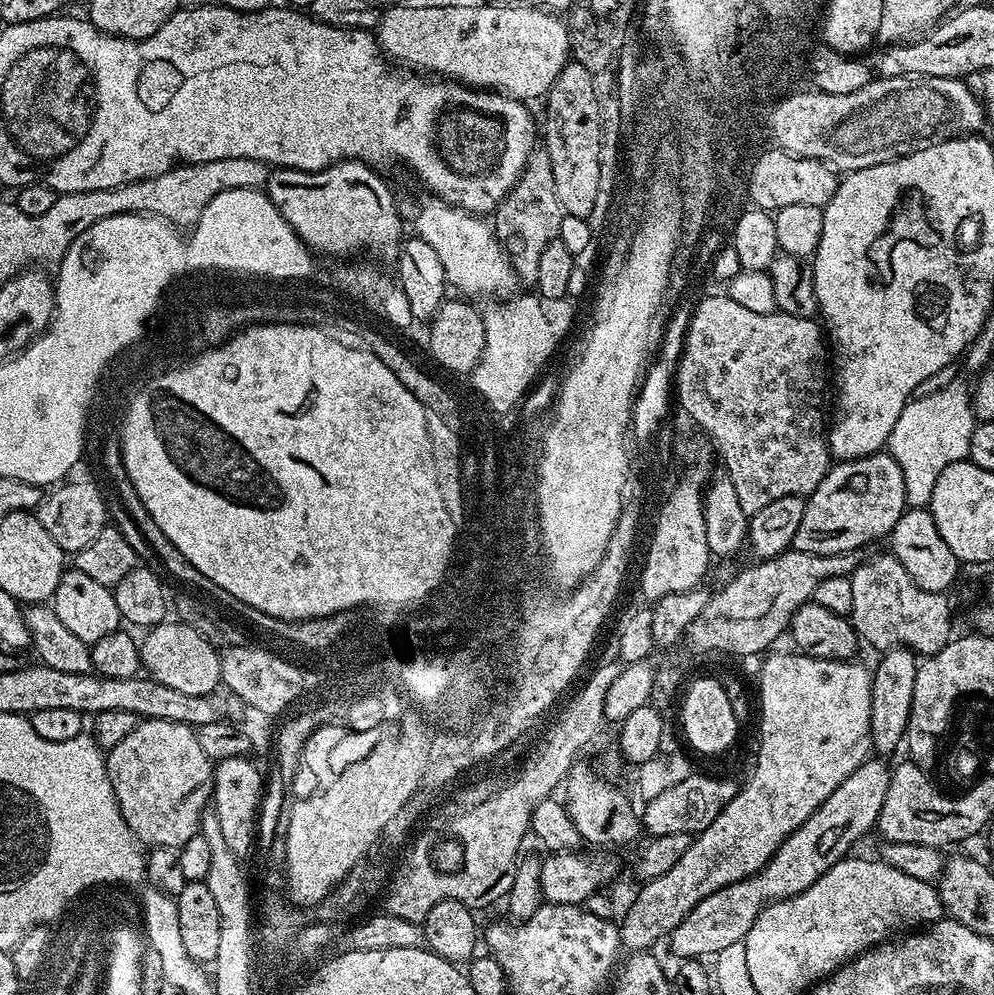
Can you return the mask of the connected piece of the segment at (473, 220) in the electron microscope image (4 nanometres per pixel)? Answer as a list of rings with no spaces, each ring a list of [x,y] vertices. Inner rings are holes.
[[[431,194],[423,197],[425,200],[421,202],[421,212],[416,216],[415,235],[422,238],[422,242],[428,243],[430,247],[438,254],[439,260],[442,261],[442,270],[446,274],[449,285],[454,289],[457,288],[459,295],[464,298],[476,298],[472,296],[496,296],[492,298],[508,298],[513,295],[512,292],[518,288],[518,281],[514,270],[510,266],[508,256],[504,252],[504,247],[500,245],[500,241],[496,238],[493,225],[488,224],[487,219],[481,218],[479,215],[471,212],[464,212],[461,208],[450,206],[446,202],[442,202],[437,196]]]

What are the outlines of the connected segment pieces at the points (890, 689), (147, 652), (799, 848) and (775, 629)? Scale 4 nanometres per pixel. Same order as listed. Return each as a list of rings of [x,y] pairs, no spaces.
[[[889,648],[881,656],[884,657],[877,662],[876,668],[871,669],[870,734],[872,735],[872,752],[888,758],[888,755],[899,744],[901,747],[906,740],[910,702],[914,702],[914,678],[918,656],[909,648]]]
[[[181,622],[155,624],[143,633],[140,645],[140,663],[143,671],[151,679],[162,682],[162,686],[171,686],[173,690],[182,690],[182,694],[195,696],[213,695],[220,683],[220,652],[210,642]]]
[[[880,758],[865,760],[798,830],[794,830],[782,842],[776,853],[764,863],[760,871],[745,880],[734,882],[730,886],[722,886],[722,890],[714,890],[710,898],[702,898],[694,910],[667,937],[666,944],[680,960],[699,960],[715,958],[717,954],[743,940],[747,932],[754,926],[759,912],[776,900],[790,899],[802,894],[838,861],[847,857],[852,847],[877,827],[882,810],[882,802],[886,802],[886,790],[890,790],[892,777],[889,765]]]
[[[792,548],[789,551],[783,552],[782,554],[778,554],[774,558],[770,558],[769,560],[761,560],[759,562],[752,562],[752,565],[749,568],[744,568],[740,573],[737,574],[736,577],[733,578],[729,584],[724,585],[718,592],[713,591],[709,598],[709,601],[706,602],[706,606],[703,607],[702,612],[698,614],[696,618],[694,618],[694,622],[690,622],[688,631],[686,633],[687,639],[692,639],[692,648],[696,652],[725,652],[728,656],[756,656],[759,652],[767,653],[772,643],[775,642],[776,639],[779,638],[780,635],[787,633],[789,631],[792,616],[793,614],[801,608],[802,605],[809,603],[812,599],[812,595],[814,594],[814,590],[818,590],[818,586],[822,586],[822,582],[826,582],[827,580],[833,580],[834,578],[838,578],[839,576],[851,577],[852,571],[855,570],[859,566],[859,564],[863,564],[866,559],[865,553],[863,551],[859,552],[843,552],[842,554],[806,554],[802,550],[798,550],[797,548]]]

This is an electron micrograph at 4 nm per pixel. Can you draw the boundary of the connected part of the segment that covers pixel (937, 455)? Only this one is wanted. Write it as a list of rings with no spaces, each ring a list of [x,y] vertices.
[[[948,384],[937,392],[919,396],[909,400],[902,414],[898,414],[886,445],[888,455],[898,462],[898,466],[902,466],[908,508],[929,507],[934,484],[942,470],[951,463],[967,460],[970,434],[974,434],[978,423],[973,412],[969,385]]]

